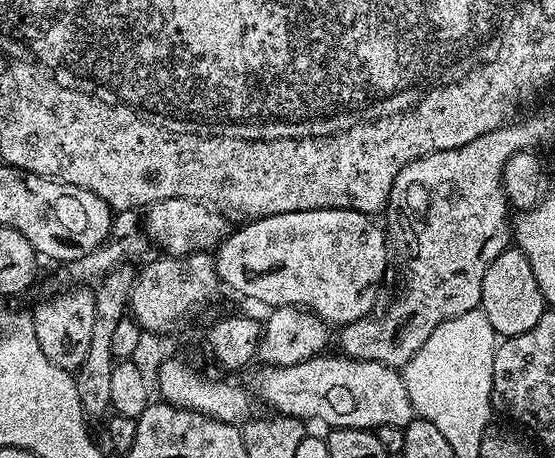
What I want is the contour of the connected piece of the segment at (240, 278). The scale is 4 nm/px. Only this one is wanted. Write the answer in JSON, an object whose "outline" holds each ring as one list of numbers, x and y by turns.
{"outline":[[325,207,315,211,289,211,279,215,265,215,263,219,251,219,235,226,213,252,218,278,225,286,227,283,236,294,243,295,246,299,255,299,258,303,267,303,267,308,301,307,303,311,311,311,312,314,320,316,328,325,345,325,357,319,367,318,375,310,373,307,374,302,378,299,378,286,381,285,382,278,386,275,386,262,390,259,389,253,386,252,387,232,383,228,382,232,374,222,375,220,371,216,363,215,360,211,351,211,348,207]]}

